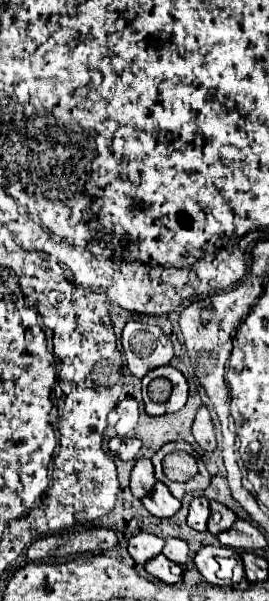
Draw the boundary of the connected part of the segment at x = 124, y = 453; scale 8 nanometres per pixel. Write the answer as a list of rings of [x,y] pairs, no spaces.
[[[113,437],[109,441],[109,451],[113,457],[119,457],[121,461],[131,461],[137,457],[141,449],[139,439],[123,439],[123,437]]]

